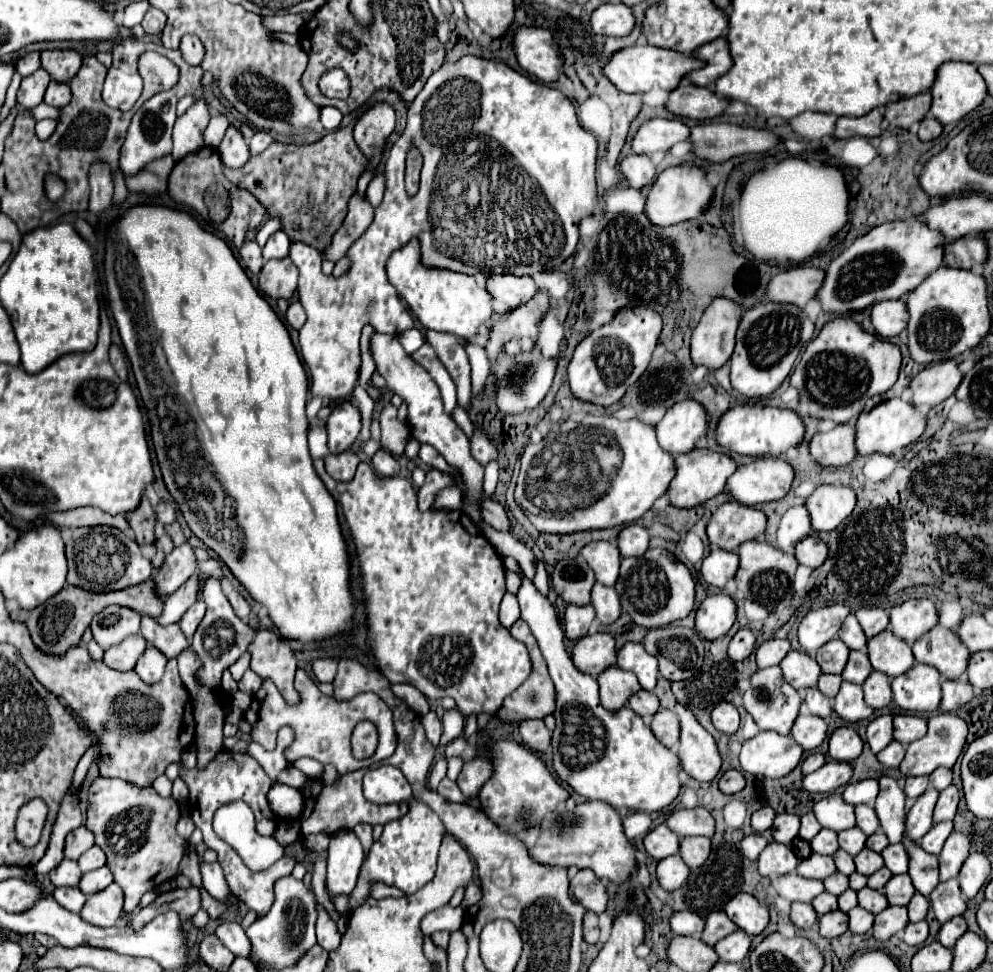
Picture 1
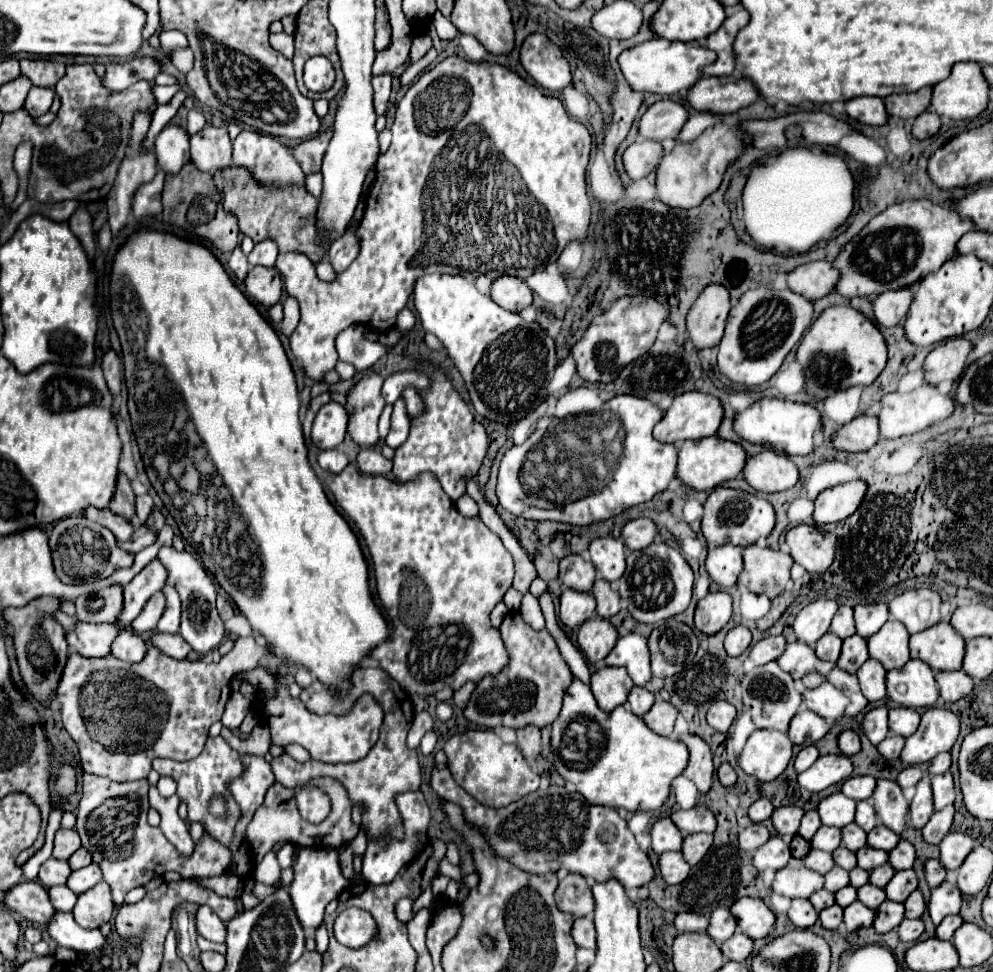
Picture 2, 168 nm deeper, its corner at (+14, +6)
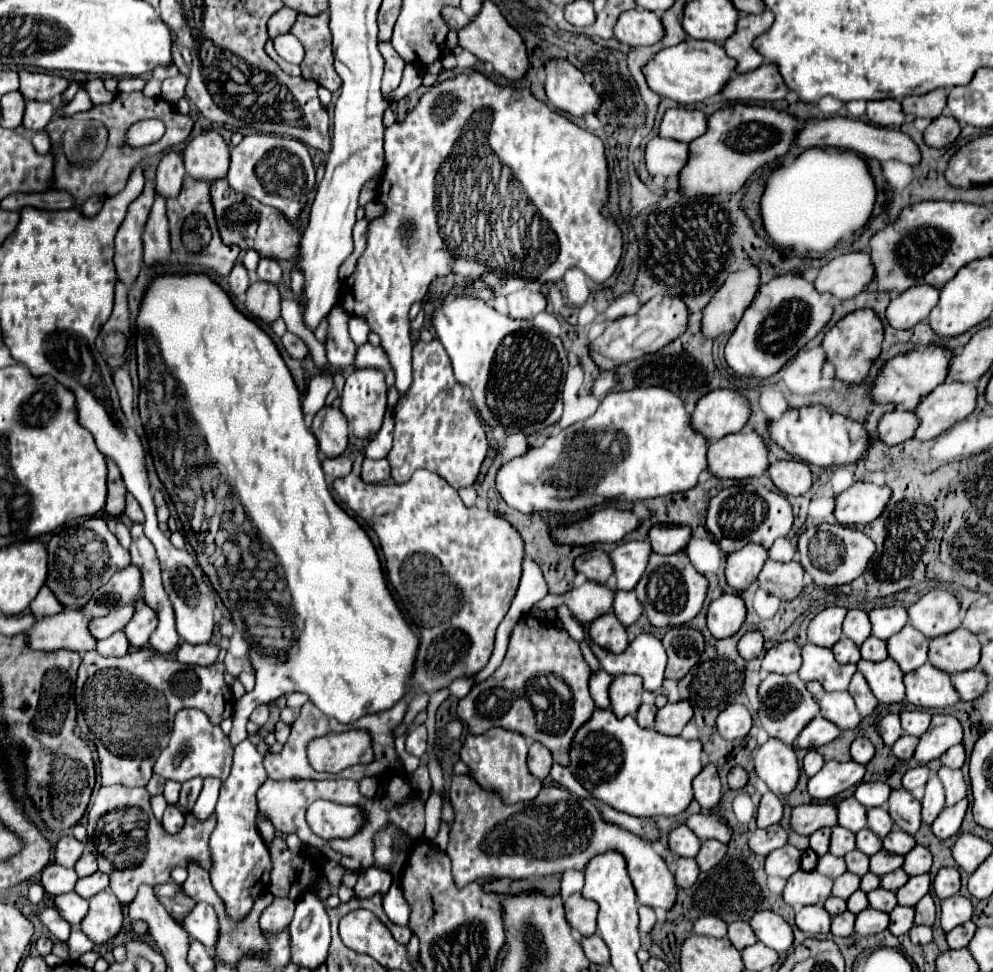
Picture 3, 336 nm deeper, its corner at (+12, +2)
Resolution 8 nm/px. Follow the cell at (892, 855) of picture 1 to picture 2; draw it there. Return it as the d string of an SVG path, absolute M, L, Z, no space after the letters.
M902 840L892 852L890 852L890 866L894 870L906 870L906 868L912 868L914 866L914 860L916 860L916 850L910 842Z

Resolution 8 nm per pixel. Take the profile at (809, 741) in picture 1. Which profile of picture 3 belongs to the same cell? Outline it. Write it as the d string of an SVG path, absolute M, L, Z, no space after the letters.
M816 716L814 720L810 720L804 730L800 732L796 744L798 748L818 748L818 746L824 746L828 742L832 742L834 738L838 738L840 734L840 728L836 724L832 724L830 720L822 718L822 716Z

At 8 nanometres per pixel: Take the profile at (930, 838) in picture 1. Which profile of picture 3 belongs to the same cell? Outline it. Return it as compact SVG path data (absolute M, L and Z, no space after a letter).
M966 798L960 800L958 804L950 806L950 808L944 808L940 812L940 816L932 824L934 836L940 838L940 840L946 840L946 838L954 836L960 830L960 824L962 824L962 818L966 814L966 808L968 808L968 800Z

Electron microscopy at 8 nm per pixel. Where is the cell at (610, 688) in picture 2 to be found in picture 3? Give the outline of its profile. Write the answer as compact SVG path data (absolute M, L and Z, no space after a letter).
M634 674L614 676L610 684L610 710L622 718L628 714L636 714L642 696L642 678Z

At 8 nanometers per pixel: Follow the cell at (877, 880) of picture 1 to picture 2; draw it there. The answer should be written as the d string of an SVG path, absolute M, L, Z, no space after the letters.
M884 864L884 866L880 866L880 868L874 868L874 870L870 872L870 884L884 888L884 886L892 880L894 874L896 874L896 870L894 870L890 864Z

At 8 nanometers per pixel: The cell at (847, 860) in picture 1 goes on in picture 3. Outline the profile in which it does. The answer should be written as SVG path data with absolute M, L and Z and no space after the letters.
M852 850L850 854L844 856L844 860L846 860L848 872L852 872L856 876L864 876L868 872L868 856L862 854L860 850Z

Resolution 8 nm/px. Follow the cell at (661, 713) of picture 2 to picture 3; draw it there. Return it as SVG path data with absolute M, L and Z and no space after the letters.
M686 700L676 704L668 702L664 708L658 710L654 720L654 730L666 736L680 736L682 728L690 722L690 718L692 718L692 708Z

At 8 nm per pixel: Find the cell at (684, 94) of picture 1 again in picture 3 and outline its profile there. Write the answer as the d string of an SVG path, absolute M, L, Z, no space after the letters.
M762 64L752 72L734 74L720 94L726 102L774 102L786 96L786 86L782 86L782 76L778 76L778 70L774 70L770 64Z

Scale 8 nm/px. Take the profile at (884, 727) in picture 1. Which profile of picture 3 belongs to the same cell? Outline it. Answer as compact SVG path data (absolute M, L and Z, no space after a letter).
M886 714L886 716L878 722L876 730L878 730L878 734L882 736L884 744L886 744L886 746L892 746L892 744L900 738L900 734L902 734L900 716L898 716L898 714Z

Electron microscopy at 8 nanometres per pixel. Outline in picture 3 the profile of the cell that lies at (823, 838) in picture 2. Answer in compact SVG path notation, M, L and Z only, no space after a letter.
M834 826L832 828L832 838L830 838L830 854L834 854L834 856L846 856L854 848L856 848L854 834L850 830L846 830L846 828Z

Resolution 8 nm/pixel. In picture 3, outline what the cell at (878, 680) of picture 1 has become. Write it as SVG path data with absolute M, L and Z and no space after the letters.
M890 658L882 662L858 662L858 670L864 674L872 694L880 704L892 704L904 700L904 684L902 684L902 672L898 664Z

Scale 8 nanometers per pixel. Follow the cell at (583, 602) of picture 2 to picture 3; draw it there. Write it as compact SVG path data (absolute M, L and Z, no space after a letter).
M584 582L580 588L572 588L566 594L548 594L546 600L542 600L542 608L546 610L564 604L580 624L590 624L598 616L610 612L612 594L614 590L608 590L606 586Z

